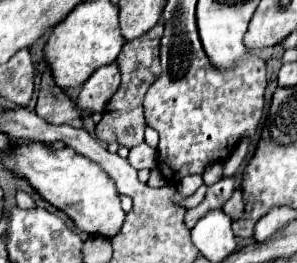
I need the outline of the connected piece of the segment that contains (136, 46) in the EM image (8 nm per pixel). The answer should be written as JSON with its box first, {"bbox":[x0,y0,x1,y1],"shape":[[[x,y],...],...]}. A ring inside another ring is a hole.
{"bbox":[95,24,163,148],"shape":[[[155,24],[143,36],[129,40],[119,52],[117,64],[121,70],[121,86],[113,94],[113,98],[107,102],[103,120],[95,128],[95,134],[99,140],[103,142],[117,140],[121,146],[127,146],[127,148],[133,148],[143,142],[143,130],[147,126],[145,116],[143,116],[143,98],[145,98],[145,92],[149,90],[149,84],[153,84],[153,80],[161,74],[161,64],[159,64],[161,34],[163,34],[163,24]]]}

